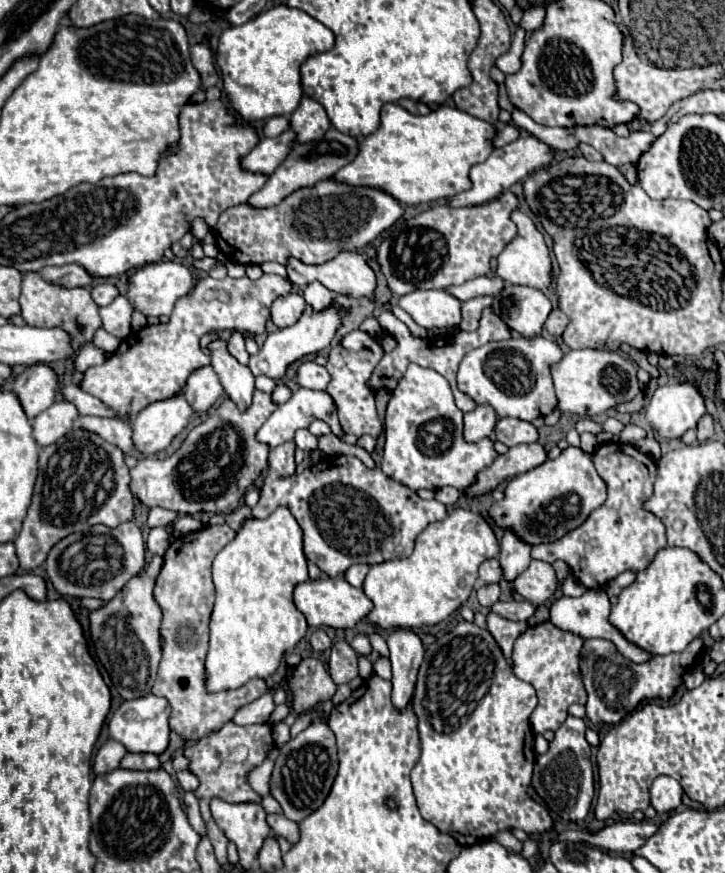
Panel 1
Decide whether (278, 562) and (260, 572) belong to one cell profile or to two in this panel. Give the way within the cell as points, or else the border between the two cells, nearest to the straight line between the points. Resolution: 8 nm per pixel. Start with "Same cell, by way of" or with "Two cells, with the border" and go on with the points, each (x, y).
Same cell, by way of (269, 569)

